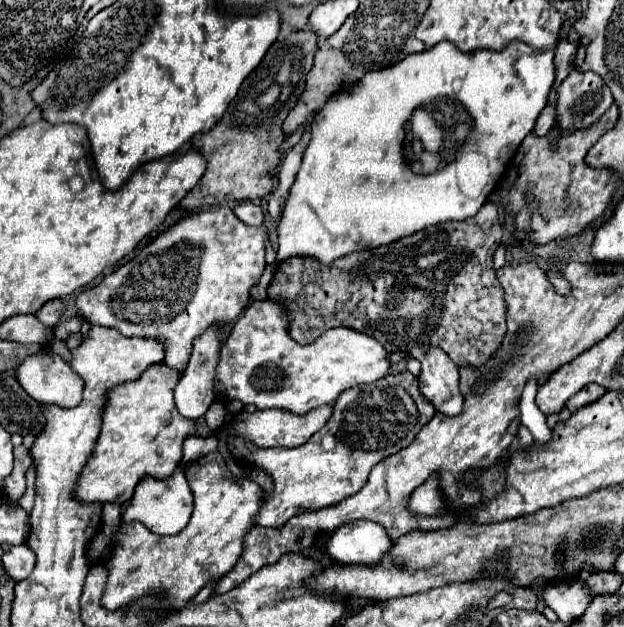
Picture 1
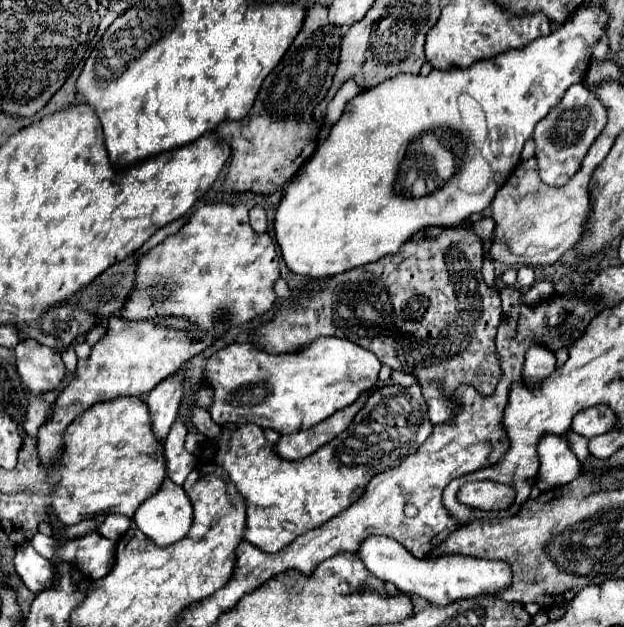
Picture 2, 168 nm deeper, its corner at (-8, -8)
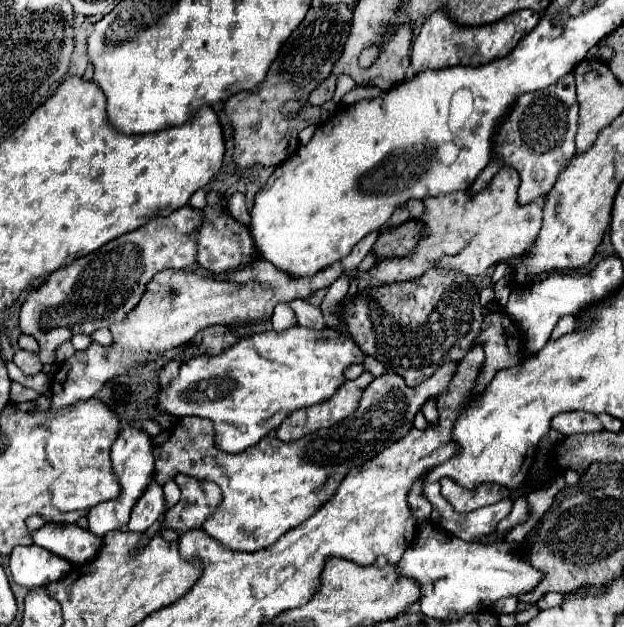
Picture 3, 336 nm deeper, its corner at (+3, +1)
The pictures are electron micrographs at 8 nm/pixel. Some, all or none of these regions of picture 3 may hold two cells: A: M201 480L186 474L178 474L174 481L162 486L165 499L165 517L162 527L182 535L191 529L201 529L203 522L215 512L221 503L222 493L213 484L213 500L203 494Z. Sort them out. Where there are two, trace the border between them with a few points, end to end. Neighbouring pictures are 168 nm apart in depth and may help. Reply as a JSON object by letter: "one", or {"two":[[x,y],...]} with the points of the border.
{"A":{"two":[[175,481],[179,491],[179,498],[165,512]]}}

